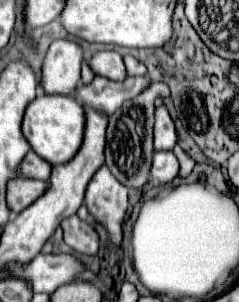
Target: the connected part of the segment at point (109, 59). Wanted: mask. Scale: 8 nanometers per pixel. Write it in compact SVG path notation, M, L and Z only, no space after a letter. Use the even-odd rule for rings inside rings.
M96 51L92 57L88 57L88 65L92 73L98 77L106 77L114 81L126 79L126 67L116 51Z

